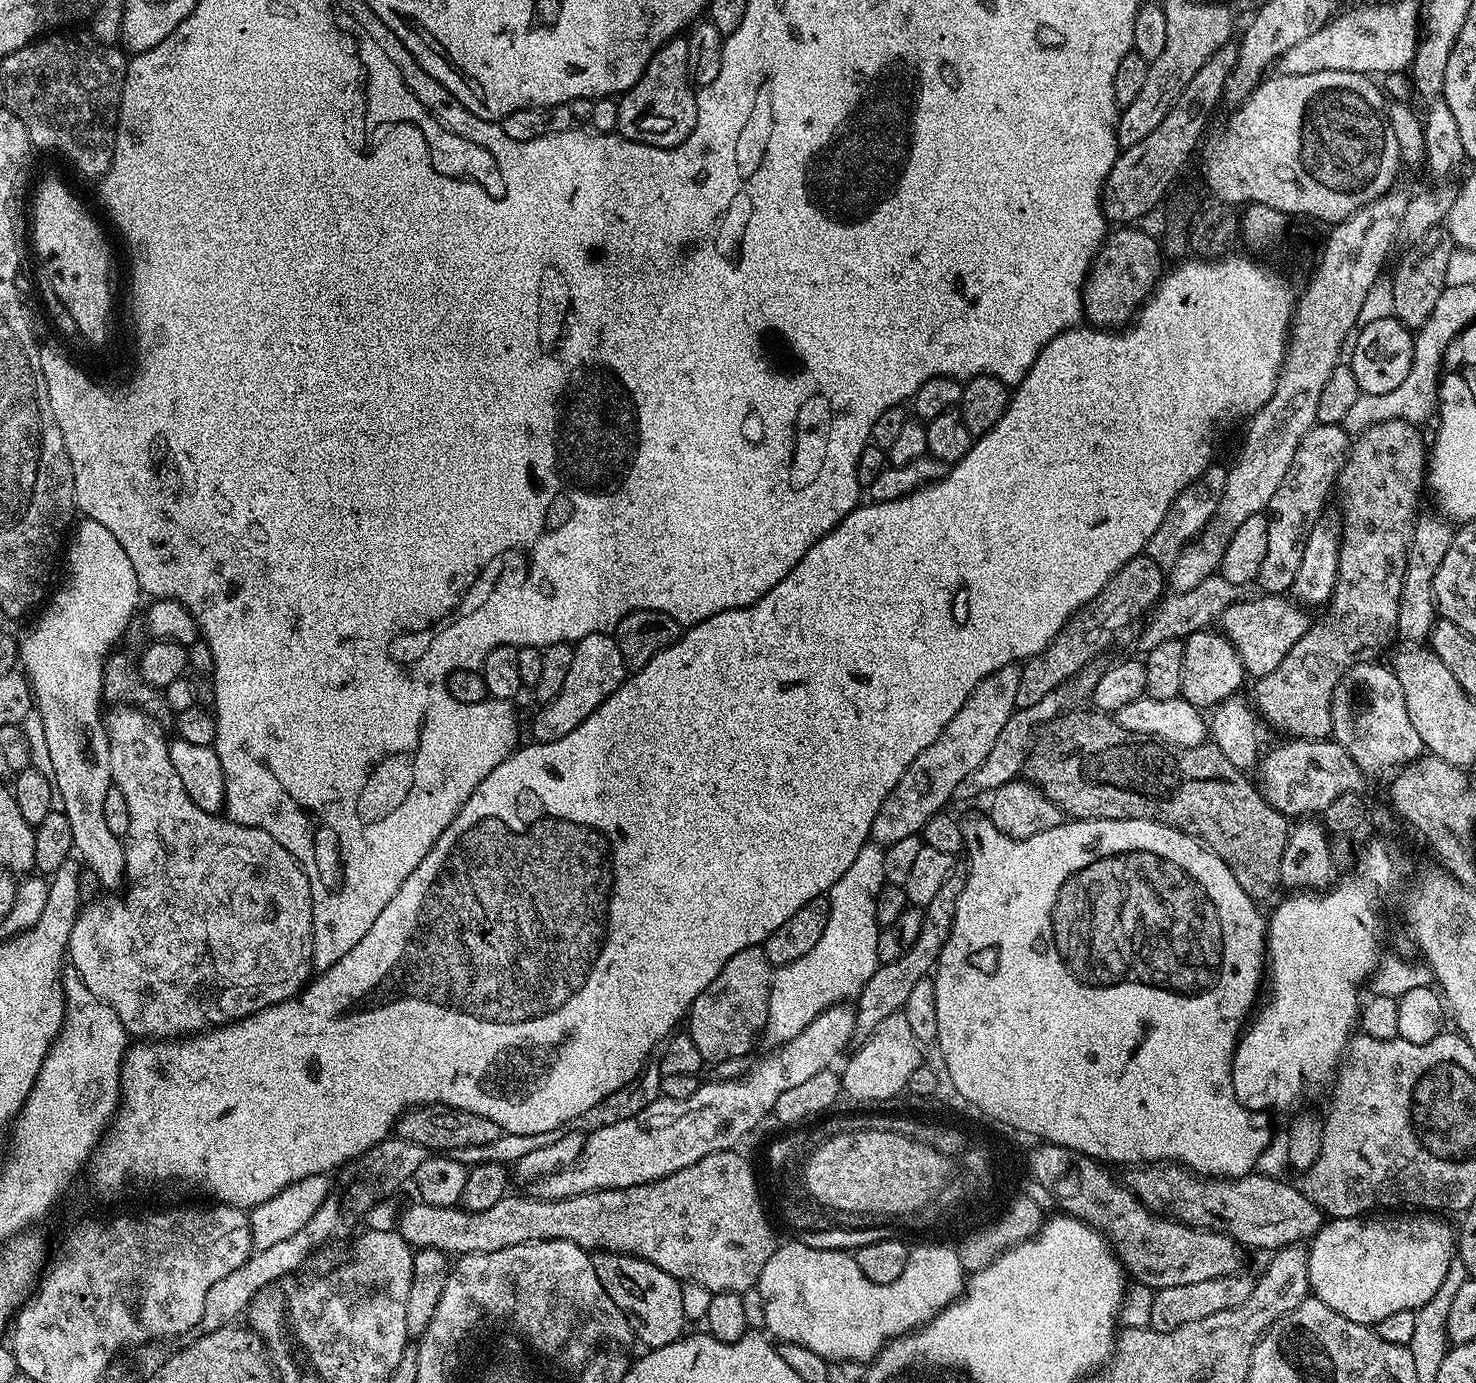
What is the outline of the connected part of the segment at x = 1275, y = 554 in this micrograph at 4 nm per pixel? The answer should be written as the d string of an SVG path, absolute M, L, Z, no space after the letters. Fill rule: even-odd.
M1316 423L1302 438L1302 442L1298 442L1294 462L1290 462L1290 470L1286 470L1282 486L1274 490L1274 498L1270 498L1266 509L1267 539L1270 542L1266 546L1266 555L1255 579L1261 593L1279 596L1291 589L1298 574L1298 566L1302 563L1302 553L1306 551L1310 530L1314 530L1314 522L1326 511L1324 503L1337 487L1349 447L1350 435L1339 424Z

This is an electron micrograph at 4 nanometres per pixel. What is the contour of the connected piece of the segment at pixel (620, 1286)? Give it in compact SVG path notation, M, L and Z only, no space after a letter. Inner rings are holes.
M597 1251L592 1256L592 1265L594 1266L594 1274L598 1274L598 1282L602 1282L606 1294L610 1294L614 1303L624 1311L624 1316L632 1327L632 1335L637 1341L641 1340L642 1343L648 1344L644 1346L654 1349L666 1346L685 1335L686 1317L682 1306L681 1281L675 1280L670 1274L666 1274L666 1270L658 1270L658 1266L654 1266L649 1260L630 1256L626 1252Z

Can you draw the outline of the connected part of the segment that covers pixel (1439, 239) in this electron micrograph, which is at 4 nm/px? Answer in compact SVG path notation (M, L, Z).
M1430 227L1404 253L1396 264L1396 273L1390 276L1394 290L1394 310L1396 317L1405 328L1417 330L1429 318L1434 302L1442 294L1446 285L1446 266L1450 262L1450 254L1454 250L1452 236L1443 227Z

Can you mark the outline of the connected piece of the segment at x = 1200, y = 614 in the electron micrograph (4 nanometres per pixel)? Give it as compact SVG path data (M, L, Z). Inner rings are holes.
M1219 574L1206 578L1194 586L1194 590L1185 592L1172 592L1167 595L1151 613L1152 618L1144 628L1140 636L1141 653L1147 654L1158 646L1158 642L1170 642L1171 640L1184 640L1190 634L1203 632L1211 622L1219 621L1221 614L1230 606L1240 603L1241 600L1253 600L1258 595L1255 583L1235 584L1226 582Z

